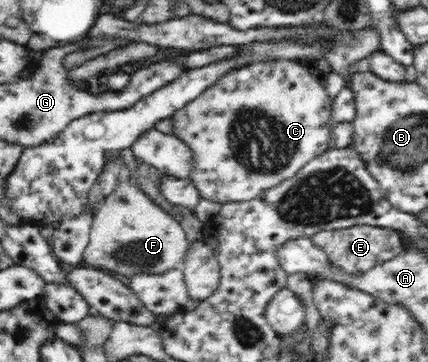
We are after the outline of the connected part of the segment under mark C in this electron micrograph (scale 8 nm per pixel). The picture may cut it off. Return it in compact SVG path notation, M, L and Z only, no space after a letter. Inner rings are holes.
M288 59L249 63L248 65L228 70L224 76L218 78L199 97L188 102L186 106L177 110L170 118L173 126L172 135L185 142L192 151L193 170L188 174L188 180L196 187L201 199L214 201L221 205L230 201L244 202L248 199L256 198L266 189L278 186L282 181L292 178L301 169L304 169L304 166L307 166L308 162L311 162L313 158L332 148L330 142L333 142L333 140L330 140L330 97L325 86L322 86L322 80L314 78L314 74L306 66L298 66L296 61Z

